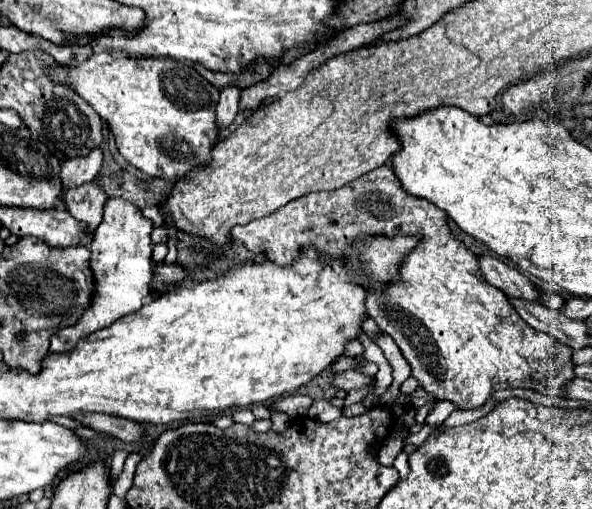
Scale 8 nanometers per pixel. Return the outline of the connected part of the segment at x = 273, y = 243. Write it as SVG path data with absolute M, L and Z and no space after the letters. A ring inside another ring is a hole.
M379 166L377 170L371 170L369 174L349 182L339 190L301 196L267 218L253 220L245 226L235 226L231 230L233 240L243 242L253 254L265 254L269 260L281 266L291 264L299 250L309 244L315 244L323 252L337 258L355 258L353 240L363 234L421 236L419 246L407 256L405 266L401 266L401 282L391 286L379 284L379 288L373 288L367 296L367 312L379 324L379 328L395 340L403 358L411 366L411 376L425 392L429 392L435 400L453 402L457 410L481 408L501 388L531 388L549 398L567 398L563 386L575 378L571 362L573 350L531 328L515 312L507 296L501 290L495 290L495 286L487 284L479 270L479 260L463 246L463 242L451 236L445 212L431 202L403 192L391 166Z

